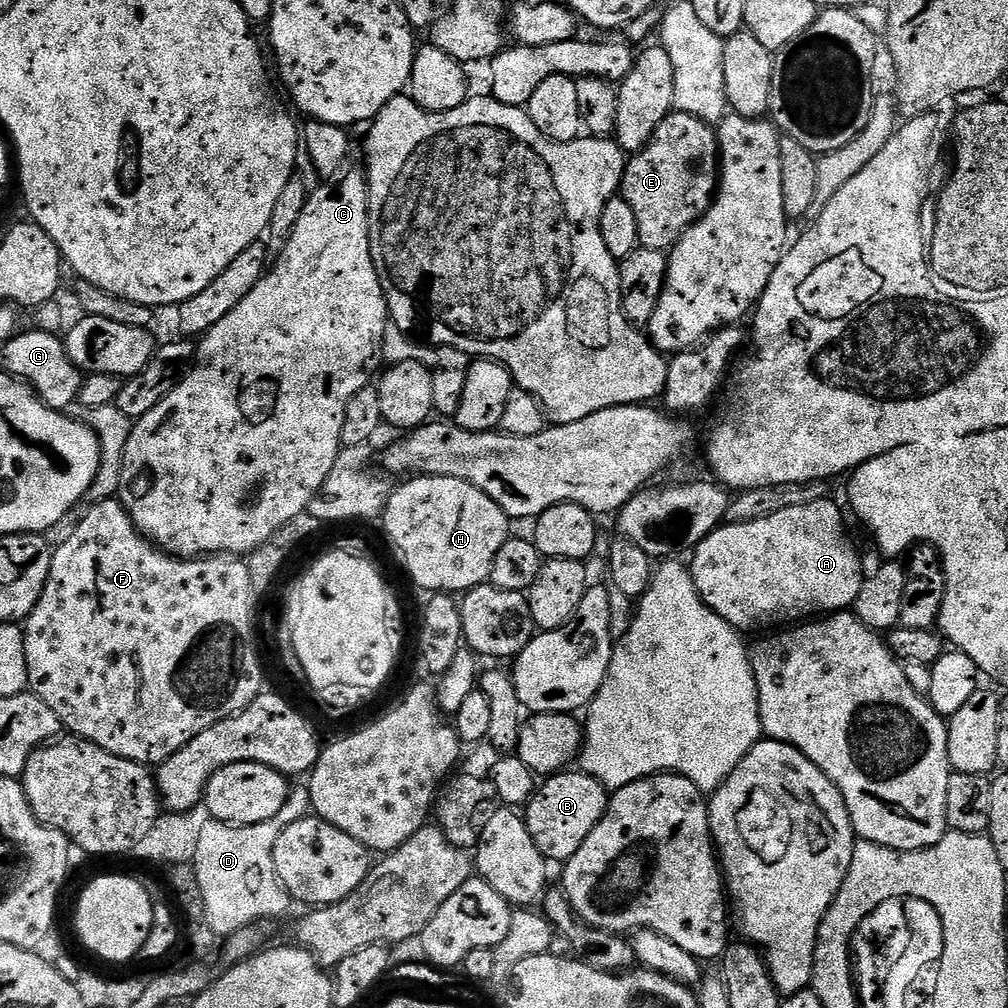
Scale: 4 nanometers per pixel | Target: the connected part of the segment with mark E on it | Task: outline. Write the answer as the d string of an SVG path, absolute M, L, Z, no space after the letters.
M673 111L656 127L656 133L648 141L648 145L641 148L625 163L624 177L620 179L619 195L623 196L626 202L630 202L630 206L634 210L634 218L638 218L640 233L660 232L663 228L671 226L672 215L676 211L687 210L687 202L679 200L679 196L684 192L683 184L684 179L688 176L688 164L696 164L697 170L701 172L702 183L708 184L711 180L713 183L714 176L711 176L711 172L715 173L718 168L718 136L713 125L707 124L706 121L685 112Z

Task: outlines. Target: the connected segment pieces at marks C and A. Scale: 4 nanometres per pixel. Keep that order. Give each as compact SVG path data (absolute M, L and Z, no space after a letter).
M348 172L333 184L324 184L304 204L280 257L265 271L254 290L222 318L209 332L199 337L192 369L179 377L178 383L145 416L133 423L132 433L126 442L124 468L118 499L128 509L128 516L143 535L151 538L163 551L181 558L200 558L205 554L250 554L273 536L290 518L302 514L320 492L330 470L338 466L342 453L340 435L346 418L346 406L358 390L369 383L364 371L372 359L377 359L384 342L384 330L389 323L388 300L384 297L385 281L377 270L370 254L368 237L368 181L365 173Z
M817 498L814 500L809 500L807 504L803 504L802 506L790 506L786 510L778 510L774 514L770 514L769 516L763 516L762 518L758 518L757 520L742 520L739 522L725 522L720 525L719 528L715 528L712 533L706 537L704 541L700 544L697 544L694 551L691 553L692 556L692 564L690 563L690 571L692 574L692 581L696 583L696 589L698 590L698 594L704 600L704 604L710 610L714 610L719 614L723 620L725 620L731 628L735 628L737 630L745 630L744 628L760 628L763 624L780 624L776 626L784 626L789 622L804 622L809 618L815 617L817 614L831 614L834 612L843 612L845 610L851 609L853 605L855 605L856 599L858 598L858 594L862 590L862 586L864 585L864 581L866 579L866 572L863 572L860 569L860 560L856 557L856 552L852 549L852 544L848 541L848 536L844 533L844 516L840 513L840 508L835 504L832 500L824 500L825 498Z

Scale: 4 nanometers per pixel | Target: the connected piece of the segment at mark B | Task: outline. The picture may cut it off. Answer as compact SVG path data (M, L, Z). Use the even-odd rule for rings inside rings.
M561 770L549 775L548 780L532 793L532 799L523 809L524 824L530 830L534 842L545 861L567 861L569 856L578 854L578 846L586 842L590 830L598 826L604 817L610 799L609 789L600 781L579 770Z

